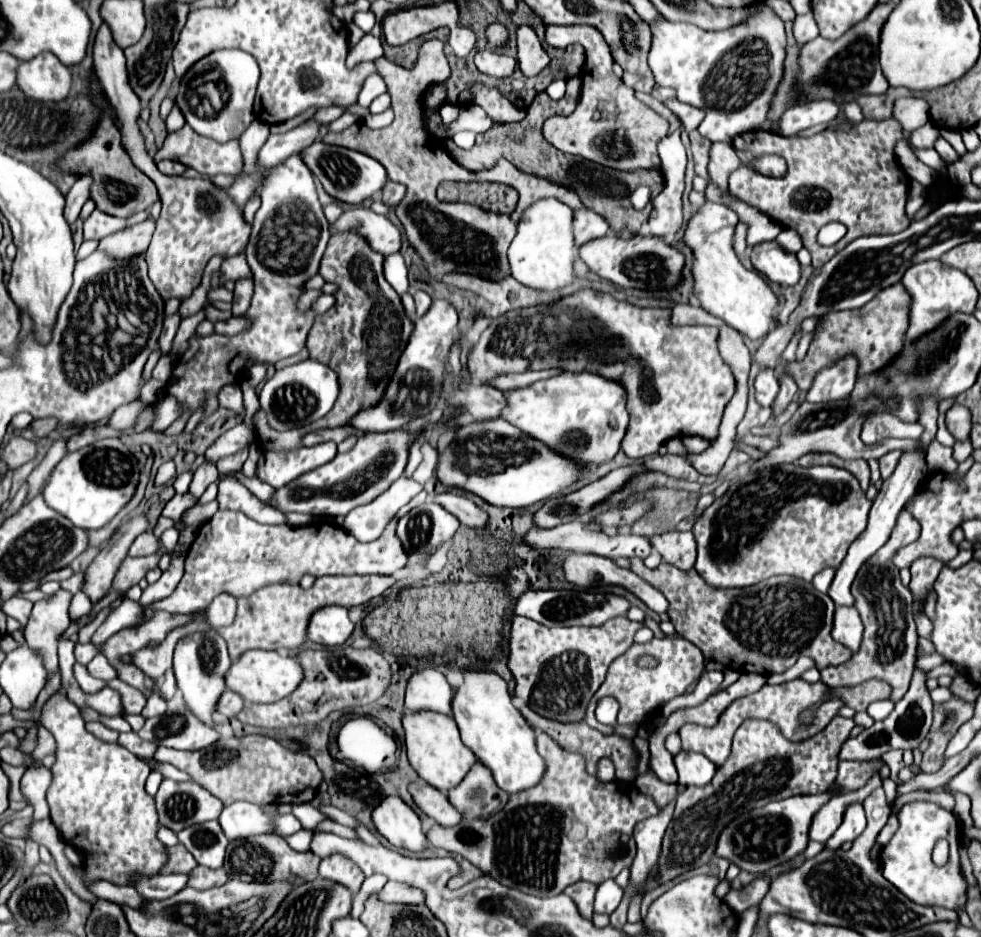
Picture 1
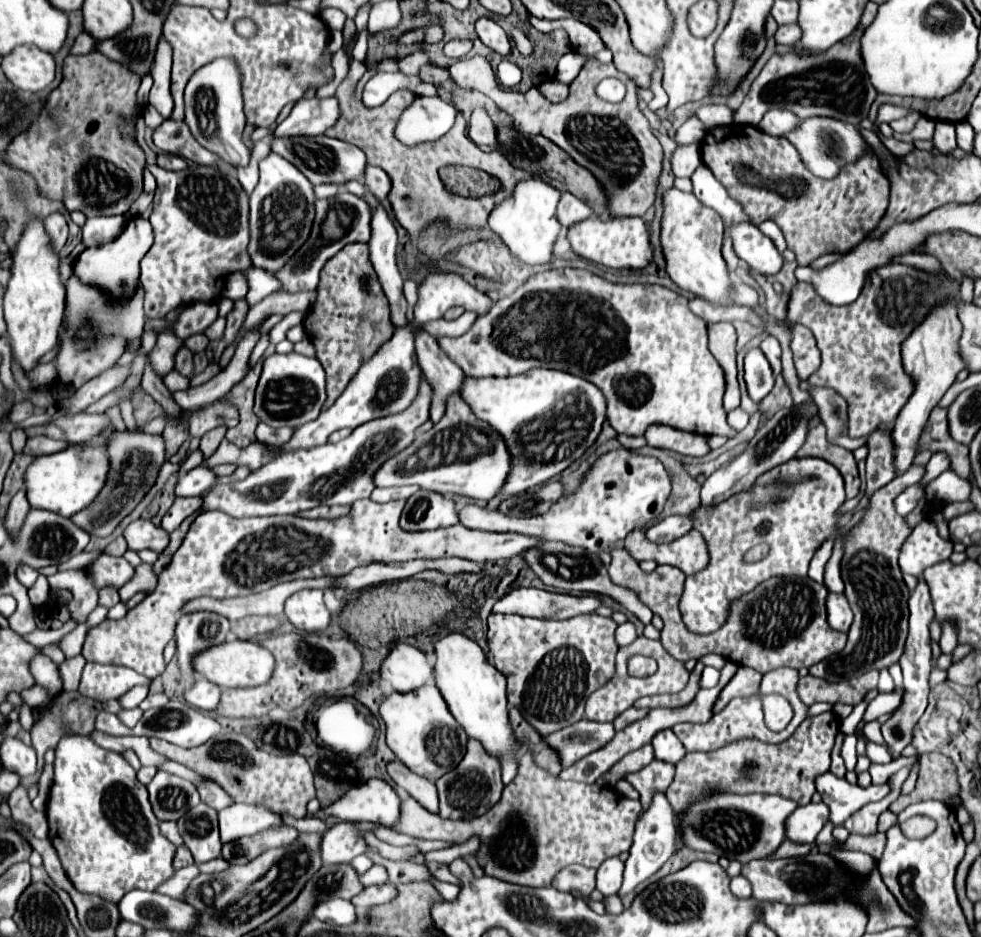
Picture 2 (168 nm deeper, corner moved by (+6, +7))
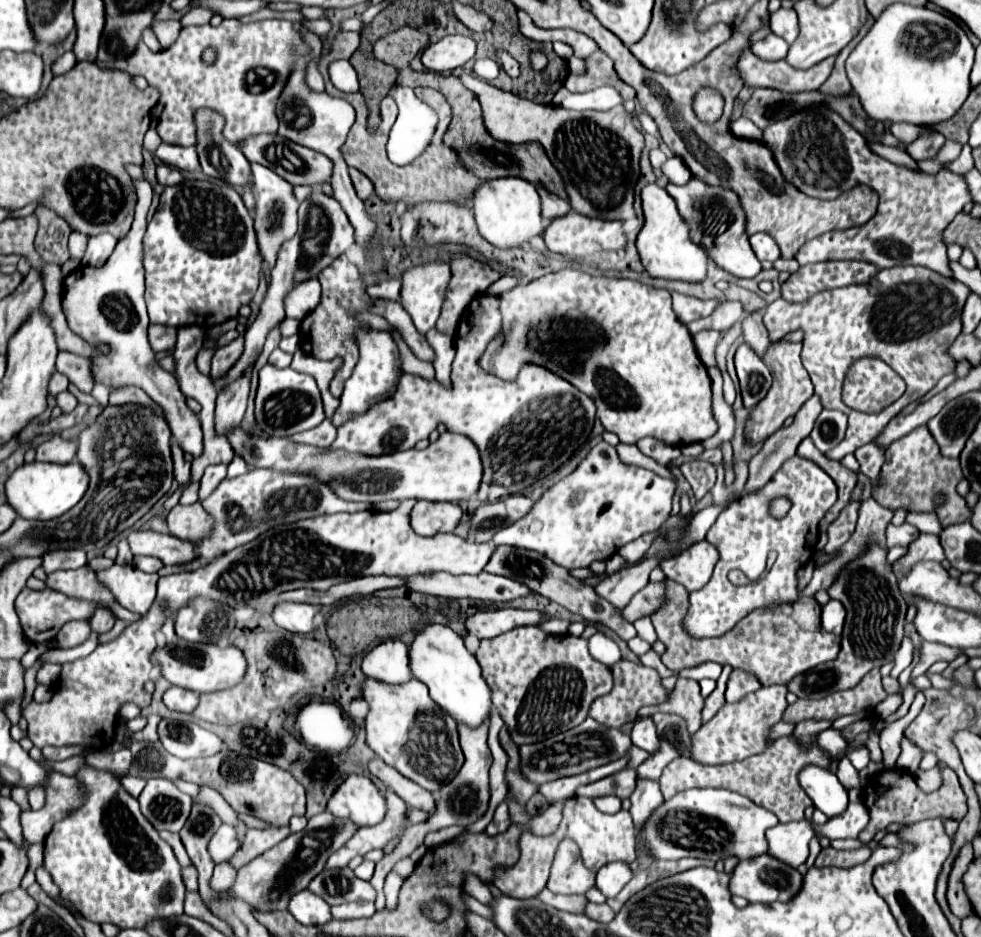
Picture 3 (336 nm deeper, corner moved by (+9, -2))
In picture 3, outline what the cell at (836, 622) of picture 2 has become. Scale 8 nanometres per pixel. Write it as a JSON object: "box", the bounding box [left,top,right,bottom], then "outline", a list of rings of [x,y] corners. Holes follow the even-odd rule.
{"box":[822,600,846,634],"outline":[[[830,600],[826,606],[822,606],[822,626],[824,626],[824,630],[828,630],[832,634],[842,634],[844,618],[846,618],[846,610],[844,610],[840,600]]]}

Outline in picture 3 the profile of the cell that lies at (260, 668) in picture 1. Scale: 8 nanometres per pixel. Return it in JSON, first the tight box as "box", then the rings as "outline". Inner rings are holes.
{"box":[152,640,246,692],"outline":[[[178,640],[172,646],[156,648],[152,656],[154,656],[154,662],[160,664],[162,676],[170,684],[192,690],[192,692],[216,692],[216,690],[234,686],[236,682],[240,682],[240,678],[244,678],[244,670],[246,670],[244,654],[240,654],[240,650],[234,646]]]}

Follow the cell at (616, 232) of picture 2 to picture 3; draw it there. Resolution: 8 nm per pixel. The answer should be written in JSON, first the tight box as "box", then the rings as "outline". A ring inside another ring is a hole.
{"box":[544,210,626,260],"outline":[[[572,210],[566,216],[554,218],[548,224],[548,228],[544,230],[544,242],[548,250],[574,260],[574,258],[588,258],[590,254],[600,252],[600,250],[622,250],[626,246],[626,236],[622,232],[622,222],[596,220],[582,214],[574,214]]]}

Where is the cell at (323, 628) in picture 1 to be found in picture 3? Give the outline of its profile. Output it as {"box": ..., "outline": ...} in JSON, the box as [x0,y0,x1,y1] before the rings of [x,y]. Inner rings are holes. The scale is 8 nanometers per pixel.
{"box":[272,602,316,634],"outline":[[[278,602],[272,610],[272,618],[274,618],[276,626],[280,626],[288,632],[294,632],[294,634],[312,632],[314,614],[316,614],[316,606],[296,604],[296,602]]]}

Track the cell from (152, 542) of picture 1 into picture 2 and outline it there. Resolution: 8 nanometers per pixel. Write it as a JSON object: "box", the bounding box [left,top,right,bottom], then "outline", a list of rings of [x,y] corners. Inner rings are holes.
{"box":[123,519,169,553],"outline":[[[137,519],[137,521],[129,523],[125,527],[123,537],[125,537],[129,549],[133,549],[133,551],[153,549],[153,551],[161,553],[169,543],[169,533],[145,519]]]}

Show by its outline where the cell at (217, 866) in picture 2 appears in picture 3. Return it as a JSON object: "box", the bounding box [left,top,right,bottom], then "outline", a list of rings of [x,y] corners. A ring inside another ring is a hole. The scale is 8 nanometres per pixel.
{"box":[210,862,236,890],"outline":[[[222,862],[222,864],[216,864],[210,886],[214,890],[228,890],[234,884],[234,880],[236,880],[236,868],[230,862]]]}

